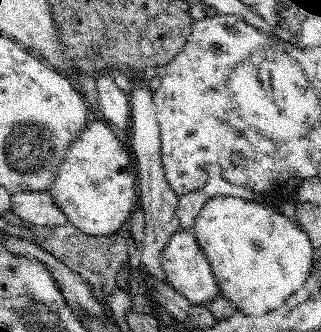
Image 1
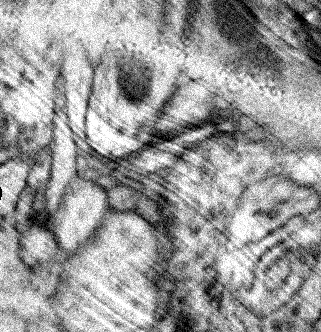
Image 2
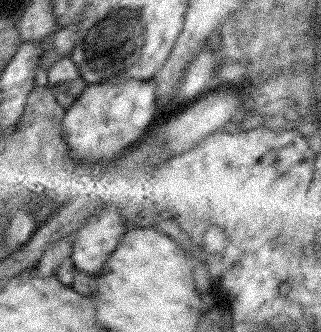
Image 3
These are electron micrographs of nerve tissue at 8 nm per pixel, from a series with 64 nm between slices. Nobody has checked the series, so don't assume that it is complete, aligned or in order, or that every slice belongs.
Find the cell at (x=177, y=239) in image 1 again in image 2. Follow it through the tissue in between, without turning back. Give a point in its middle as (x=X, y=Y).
(x=83, y=203)

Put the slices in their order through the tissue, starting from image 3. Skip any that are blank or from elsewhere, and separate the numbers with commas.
3, 1, 2

